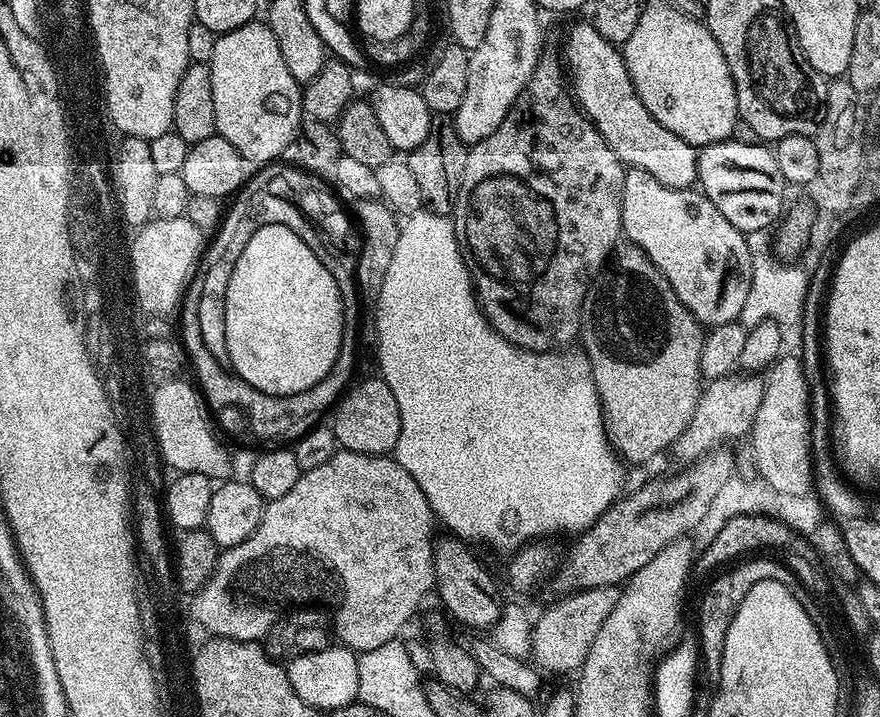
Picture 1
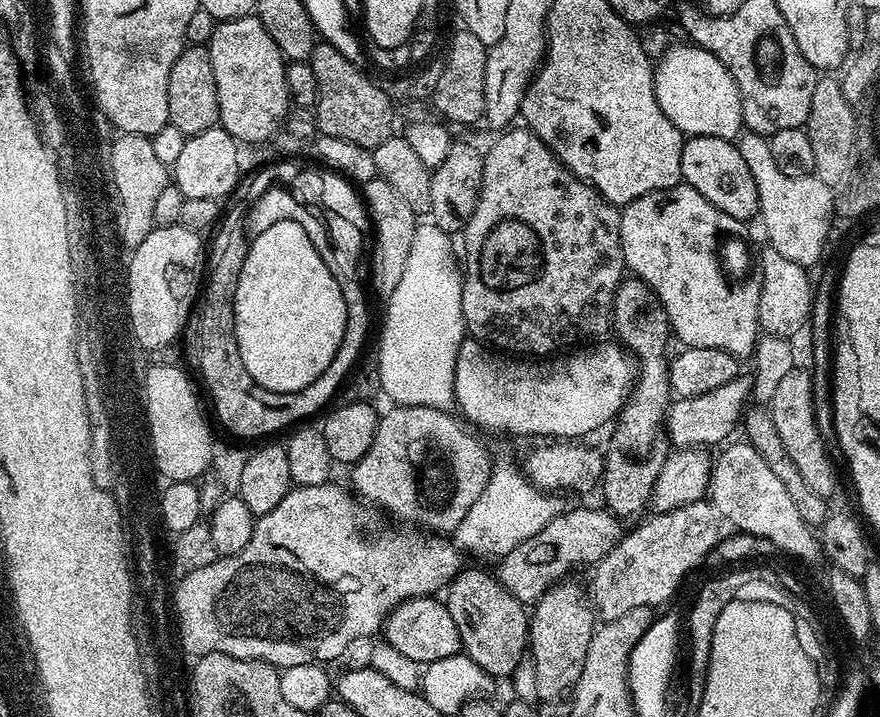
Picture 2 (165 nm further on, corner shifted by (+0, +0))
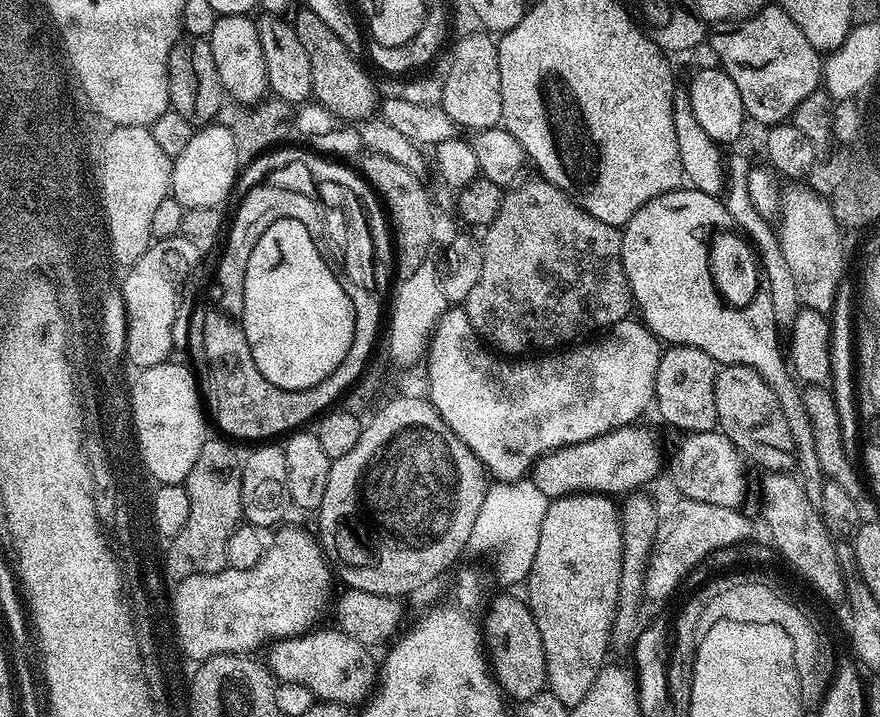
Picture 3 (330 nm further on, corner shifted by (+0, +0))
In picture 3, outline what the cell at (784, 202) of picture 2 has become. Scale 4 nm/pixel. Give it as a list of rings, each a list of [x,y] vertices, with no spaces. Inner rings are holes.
[[[792,184],[788,188],[785,194],[783,191],[782,201],[778,206],[778,221],[780,220],[780,224],[778,223],[779,244],[781,244],[782,253],[789,265],[789,269],[791,269],[801,305],[826,314],[831,311],[833,306],[839,280],[845,275],[844,265],[846,265],[846,258],[838,250],[836,230],[834,230],[828,208],[818,198],[814,198],[812,194],[802,192],[802,184]]]

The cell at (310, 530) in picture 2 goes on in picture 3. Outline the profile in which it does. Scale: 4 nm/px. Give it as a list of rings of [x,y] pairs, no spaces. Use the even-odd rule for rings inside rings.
[[[281,527],[279,531],[275,533],[276,544],[269,543],[264,549],[262,558],[255,564],[253,568],[247,568],[246,570],[238,570],[237,568],[226,567],[220,572],[214,574],[198,574],[197,576],[191,576],[186,578],[180,585],[176,587],[170,604],[176,608],[177,612],[177,642],[179,644],[179,651],[184,656],[188,655],[193,662],[199,662],[202,660],[209,660],[211,656],[227,656],[229,654],[252,654],[255,653],[255,648],[260,648],[271,645],[273,642],[279,640],[289,640],[295,636],[302,636],[305,633],[310,633],[317,627],[316,624],[320,620],[320,616],[329,615],[330,605],[333,603],[334,594],[332,598],[332,580],[334,581],[334,572],[330,567],[323,548],[320,547],[319,539],[315,535],[312,536],[304,528],[284,528]]]

